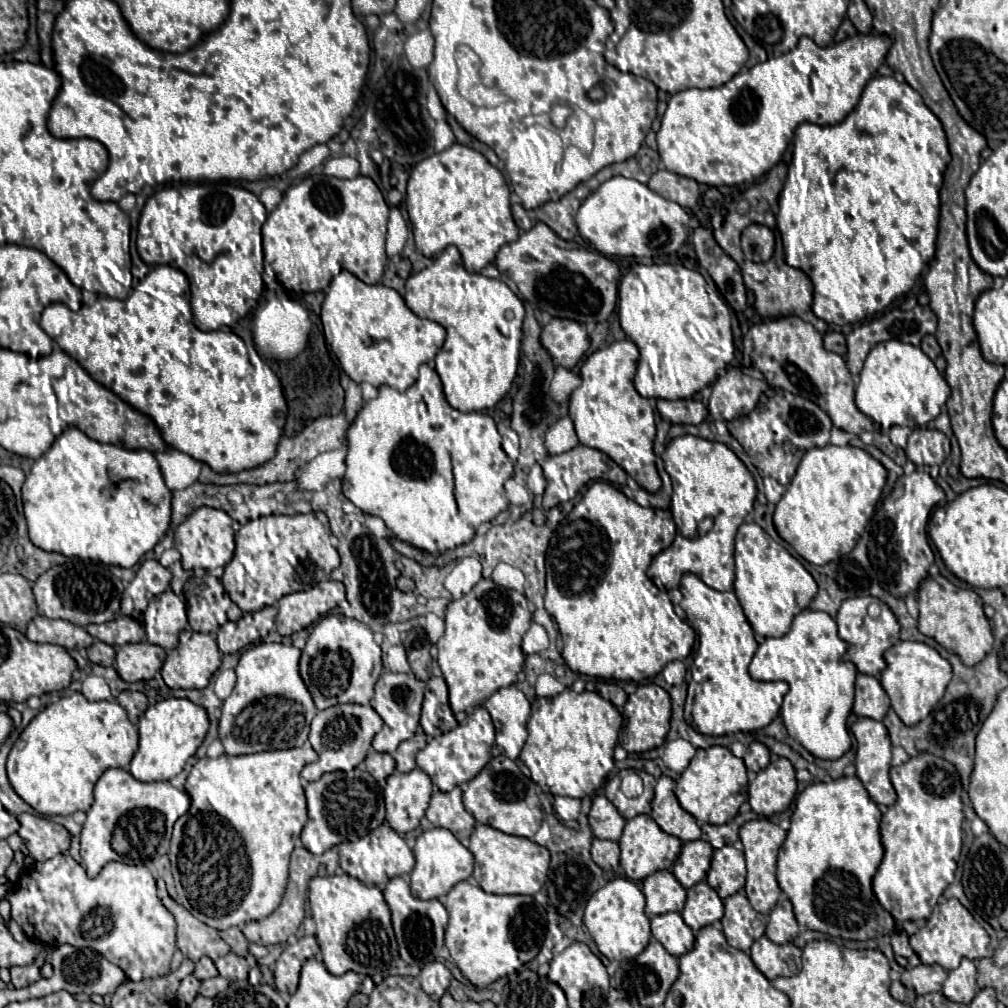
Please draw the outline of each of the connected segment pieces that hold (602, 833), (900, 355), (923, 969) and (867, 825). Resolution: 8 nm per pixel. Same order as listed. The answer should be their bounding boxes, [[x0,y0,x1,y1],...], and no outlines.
[[589,796,625,840],[855,340,949,430],[901,964,947,994],[777,776,895,940]]

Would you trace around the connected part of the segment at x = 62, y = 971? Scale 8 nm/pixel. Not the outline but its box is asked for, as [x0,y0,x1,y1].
[29,944,125,996]

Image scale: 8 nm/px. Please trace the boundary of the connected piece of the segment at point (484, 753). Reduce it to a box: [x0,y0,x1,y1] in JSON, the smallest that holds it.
[417,706,495,792]

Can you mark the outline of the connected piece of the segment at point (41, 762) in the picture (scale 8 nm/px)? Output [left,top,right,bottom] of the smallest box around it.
[7,692,138,816]

